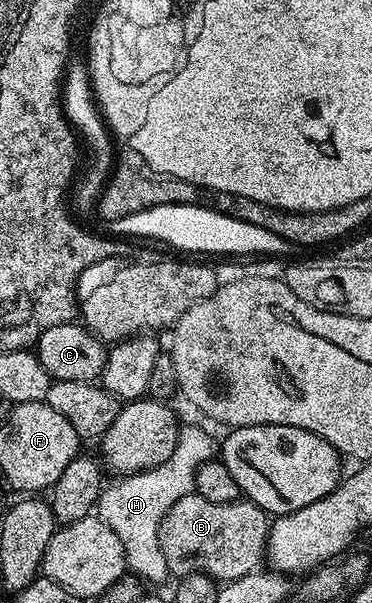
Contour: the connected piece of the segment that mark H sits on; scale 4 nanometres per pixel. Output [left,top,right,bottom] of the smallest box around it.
[95,425,215,585]

